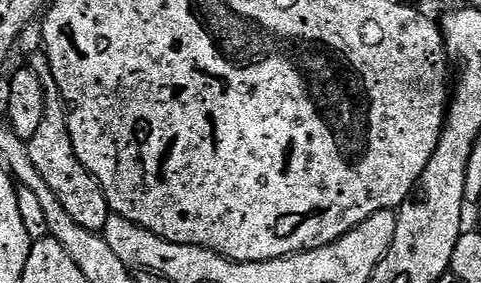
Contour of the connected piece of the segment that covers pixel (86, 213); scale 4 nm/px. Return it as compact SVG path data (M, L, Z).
M39 53L33 56L29 60L29 66L33 73L41 77L41 85L45 89L45 117L41 117L41 125L37 133L33 133L33 137L27 143L29 157L33 165L37 165L37 173L45 177L45 185L49 185L53 193L57 193L57 201L65 205L65 213L69 213L69 217L73 217L77 225L96 233L102 232L109 214L107 195L103 192L103 186L91 176L89 169L81 165L73 149L73 141L69 137L69 125L67 124L69 108L63 102L63 95L53 77L46 54Z

